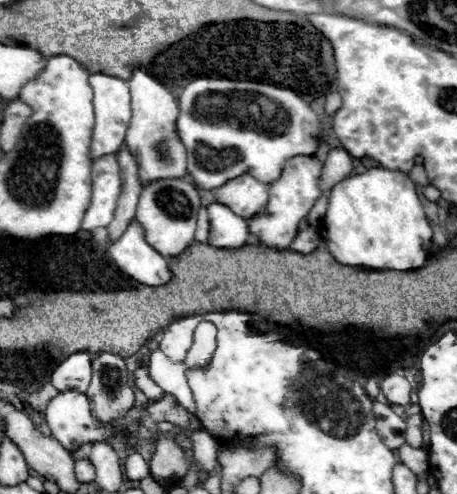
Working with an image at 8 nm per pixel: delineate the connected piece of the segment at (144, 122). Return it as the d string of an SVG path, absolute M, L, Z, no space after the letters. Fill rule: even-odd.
M135 70L129 78L131 90L131 108L133 118L125 136L125 144L129 152L139 162L139 178L143 184L155 182L159 178L185 178L187 176L187 150L177 134L177 118L179 104L173 94L161 86L153 76L143 70Z

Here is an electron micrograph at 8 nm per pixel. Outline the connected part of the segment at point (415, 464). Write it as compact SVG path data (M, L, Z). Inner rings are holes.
M403 444L397 452L399 452L401 462L407 462L407 466L409 466L413 472L421 474L421 472L427 468L427 450L423 450L423 448L413 448L413 446L409 446L409 444Z

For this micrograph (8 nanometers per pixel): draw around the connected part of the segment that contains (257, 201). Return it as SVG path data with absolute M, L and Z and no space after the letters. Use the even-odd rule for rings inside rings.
M249 174L233 178L213 190L215 202L231 208L237 216L249 220L267 204L267 184L255 180Z

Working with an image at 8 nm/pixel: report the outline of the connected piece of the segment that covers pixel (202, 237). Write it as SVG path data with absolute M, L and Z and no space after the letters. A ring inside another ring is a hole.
M201 208L199 210L199 222L197 222L195 240L197 242L207 242L207 236L209 236L209 218L207 218L207 210Z

